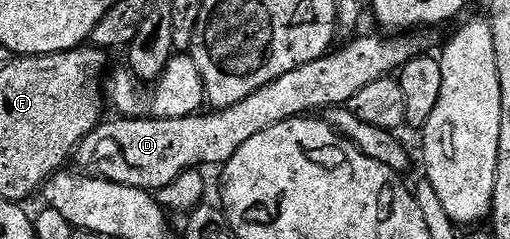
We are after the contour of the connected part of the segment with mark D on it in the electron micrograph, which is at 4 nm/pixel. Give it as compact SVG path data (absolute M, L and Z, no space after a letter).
M394 33L389 36L391 39L381 39L378 35L359 34L345 44L347 47L342 47L339 51L331 50L321 55L316 61L308 61L308 65L300 65L292 69L292 73L284 73L284 77L276 77L276 81L256 89L256 93L244 97L244 101L223 111L211 110L209 112L211 115L199 113L183 119L114 117L111 123L102 121L90 135L84 137L74 151L73 162L78 162L79 172L89 173L95 179L107 179L116 185L128 185L151 193L163 191L187 169L201 168L203 166L201 163L226 164L236 153L236 149L244 145L244 141L256 137L256 133L264 133L264 129L272 129L272 125L280 125L286 119L306 117L311 113L321 112L323 109L349 104L350 99L356 97L360 89L364 89L364 85L372 85L372 81L393 76L408 60L423 54L427 47L426 39L422 35L425 34Z

